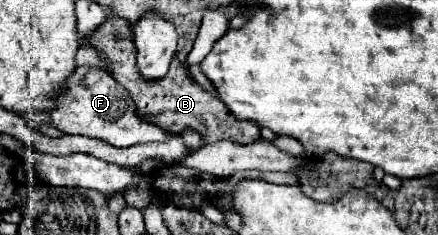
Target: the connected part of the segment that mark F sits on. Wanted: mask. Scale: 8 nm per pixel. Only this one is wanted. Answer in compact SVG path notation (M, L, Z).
M79 66L75 74L71 74L67 80L67 102L63 102L63 106L59 106L59 110L49 116L53 118L53 126L65 134L103 140L115 148L129 148L141 142L165 142L169 134L165 128L147 122L137 114L131 94L109 72L91 66Z

